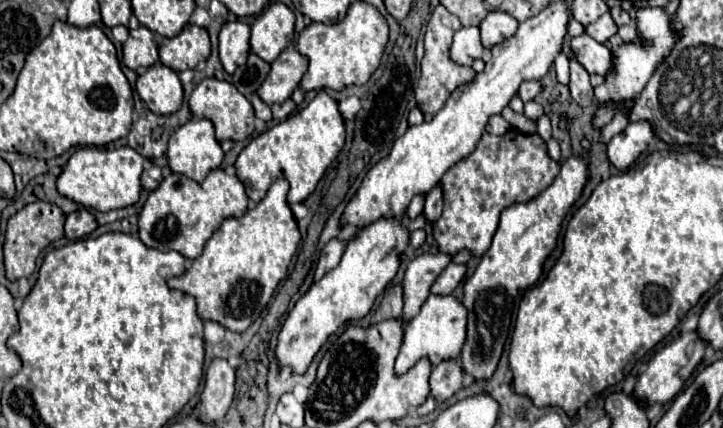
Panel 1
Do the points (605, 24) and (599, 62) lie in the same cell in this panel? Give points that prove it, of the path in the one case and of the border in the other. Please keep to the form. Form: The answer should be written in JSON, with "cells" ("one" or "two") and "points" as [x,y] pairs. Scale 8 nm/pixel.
{"cells":"two","points":[[585,32],[588,35],[590,35],[592,39],[598,41],[598,43],[608,44]]}

